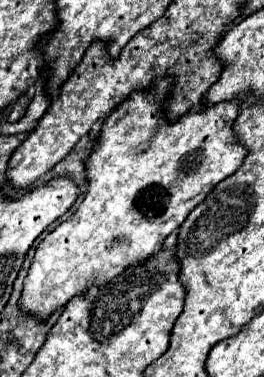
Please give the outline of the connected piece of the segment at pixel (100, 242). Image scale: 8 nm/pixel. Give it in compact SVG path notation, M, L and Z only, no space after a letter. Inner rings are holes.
M160 79L152 93L136 91L120 107L116 107L102 123L98 139L84 161L88 193L74 215L56 225L36 247L28 275L20 295L20 311L38 321L46 321L68 299L84 295L88 285L106 285L124 269L146 261L156 253L164 239L182 225L188 213L206 199L206 195L226 177L230 177L244 161L246 149L236 143L232 123L238 117L238 101L224 101L212 107L198 107L168 125L162 113L162 99L172 83Z

